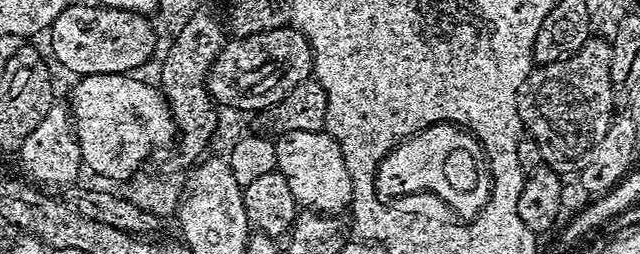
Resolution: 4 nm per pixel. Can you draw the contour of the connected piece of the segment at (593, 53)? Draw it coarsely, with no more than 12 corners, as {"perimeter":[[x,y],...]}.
{"perimeter":[[614,45],[547,64],[520,104],[547,169],[578,174],[615,123]]}

